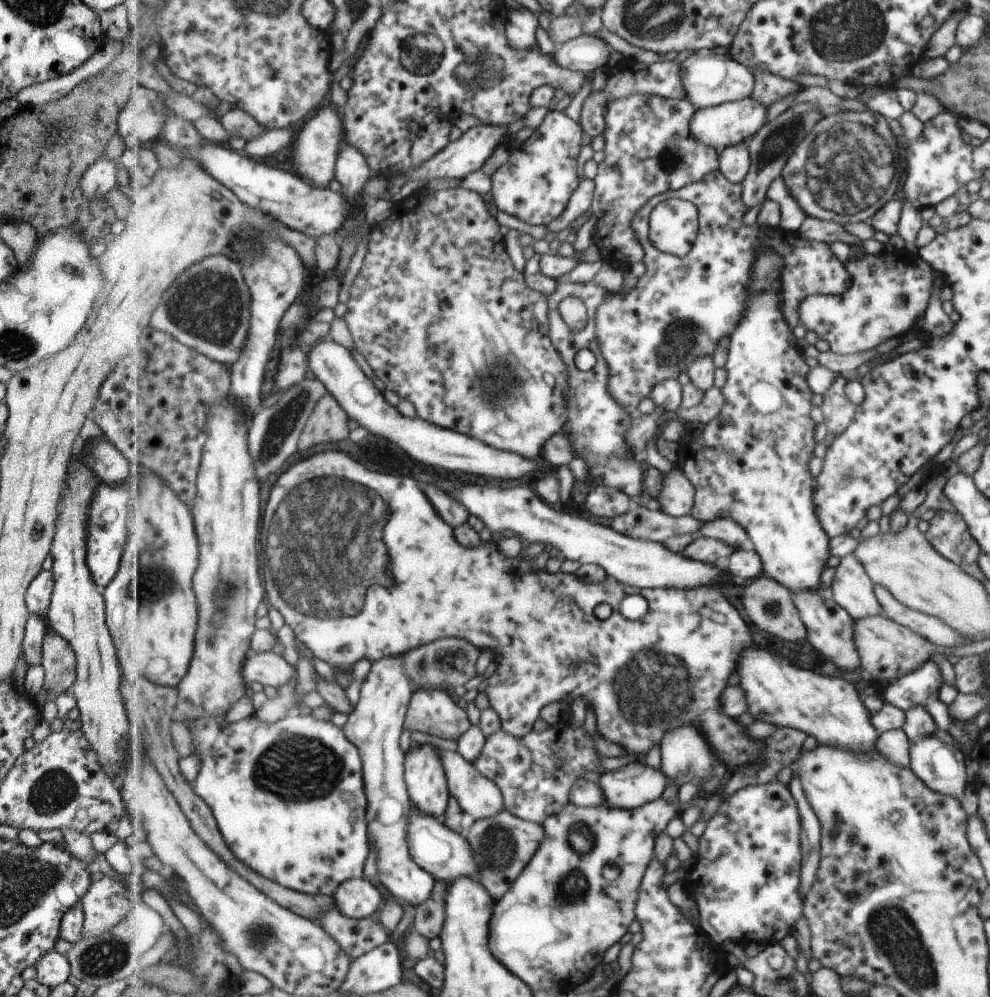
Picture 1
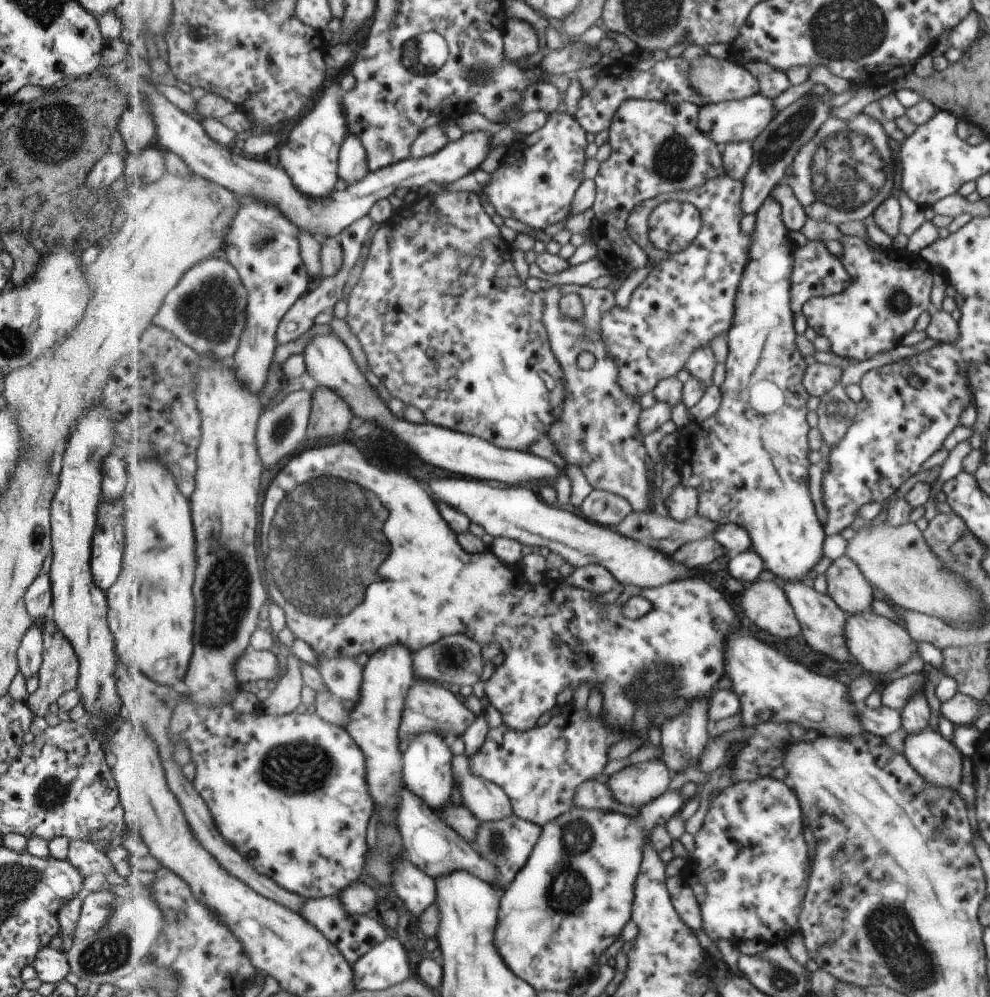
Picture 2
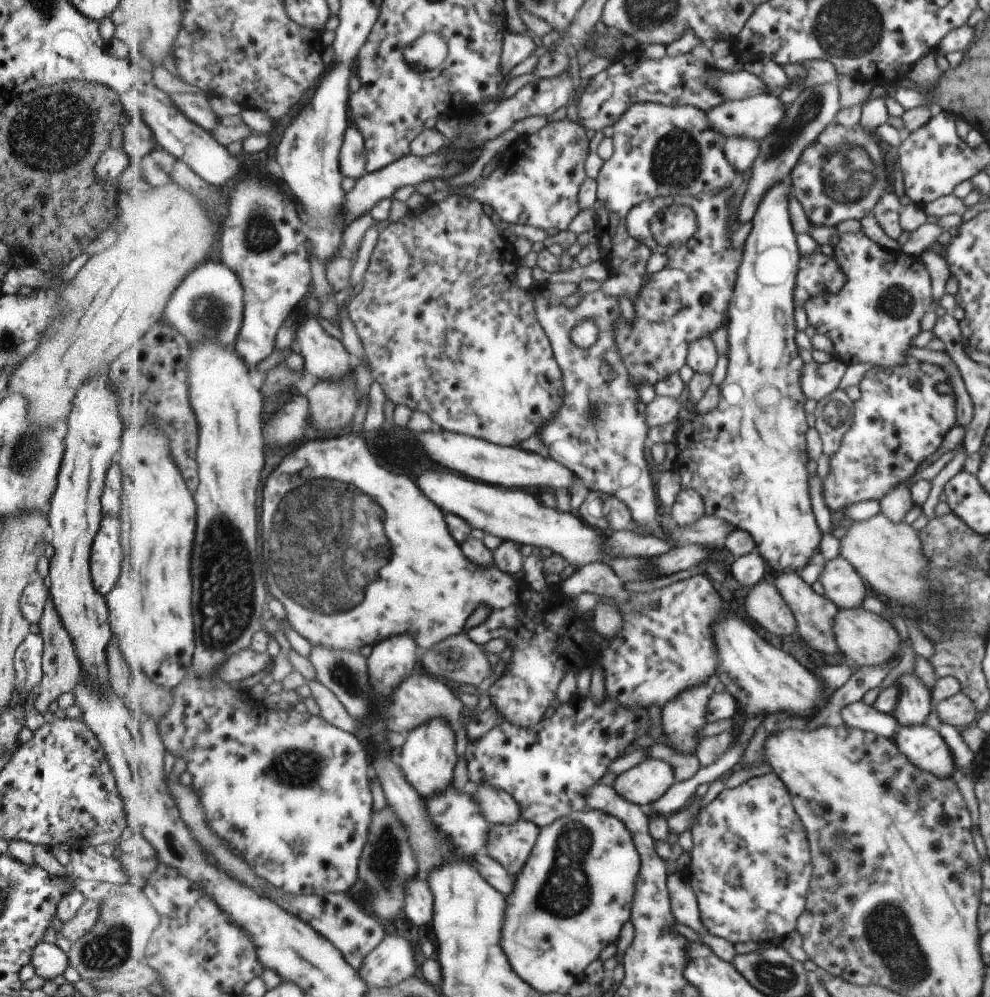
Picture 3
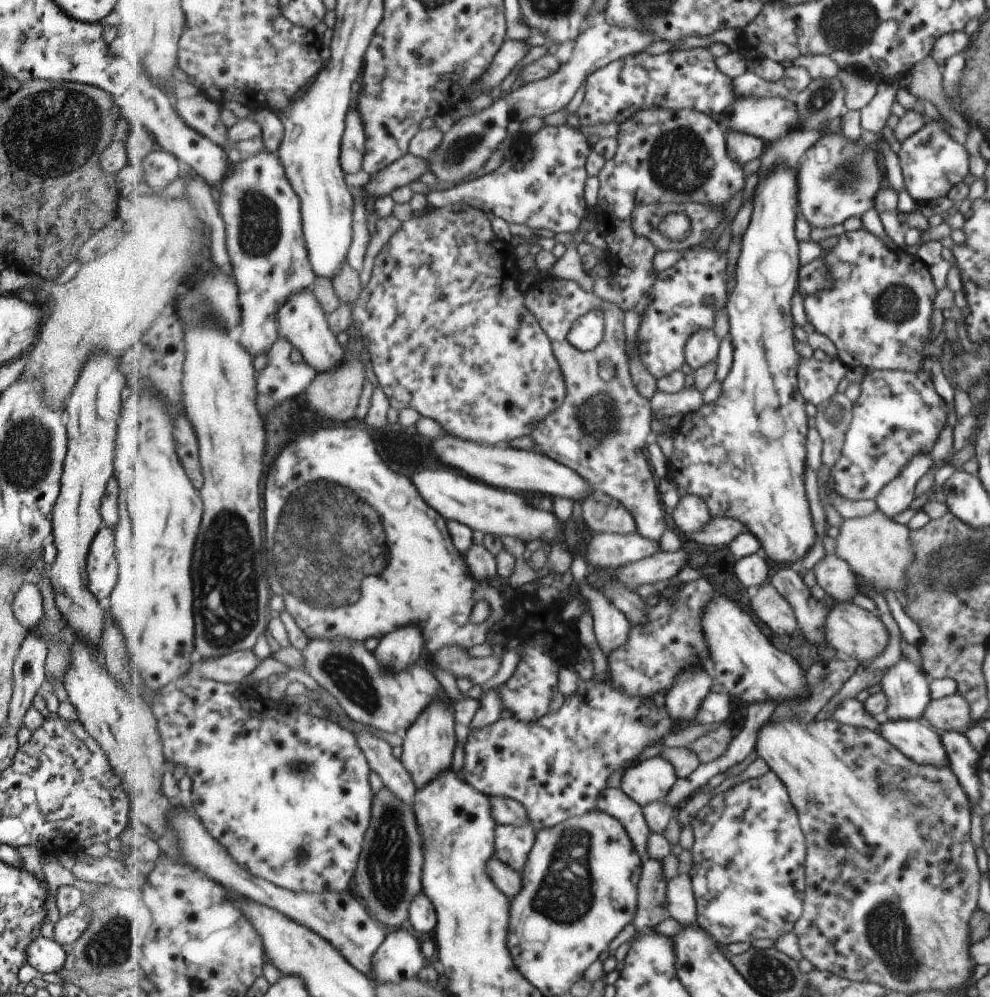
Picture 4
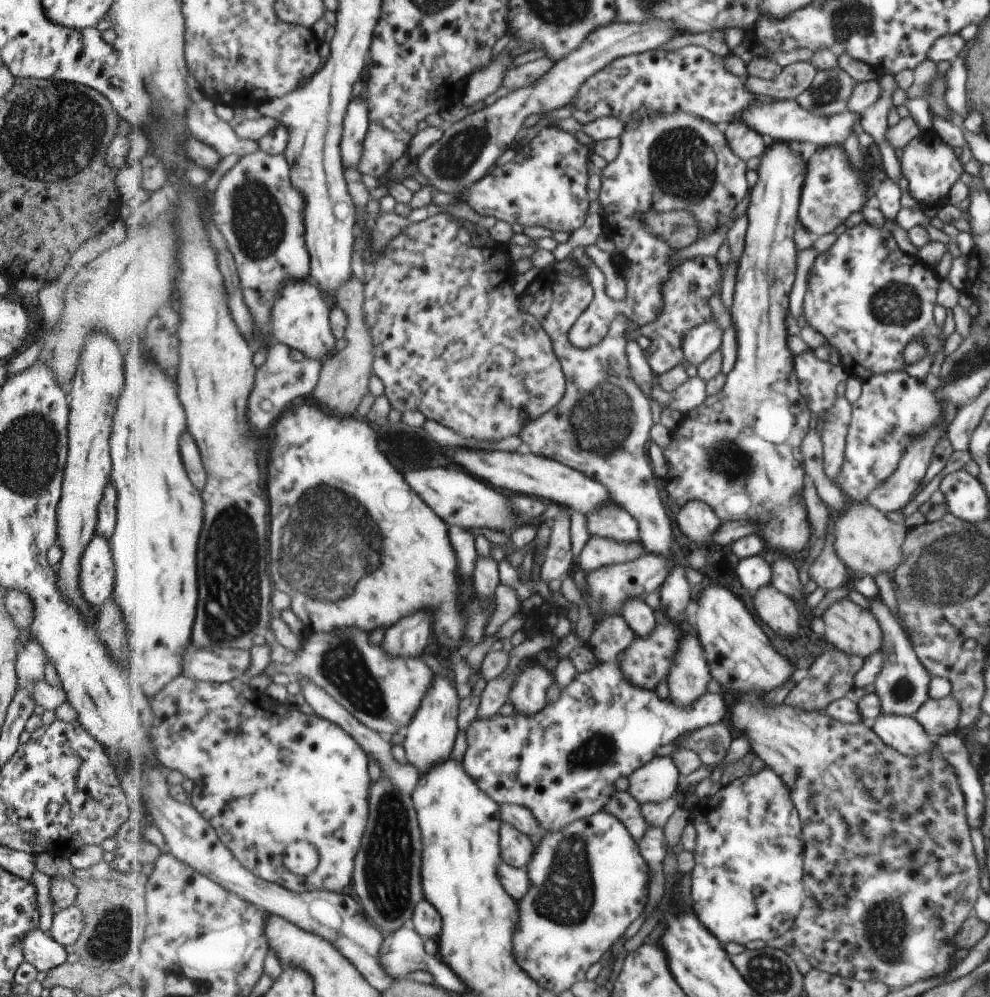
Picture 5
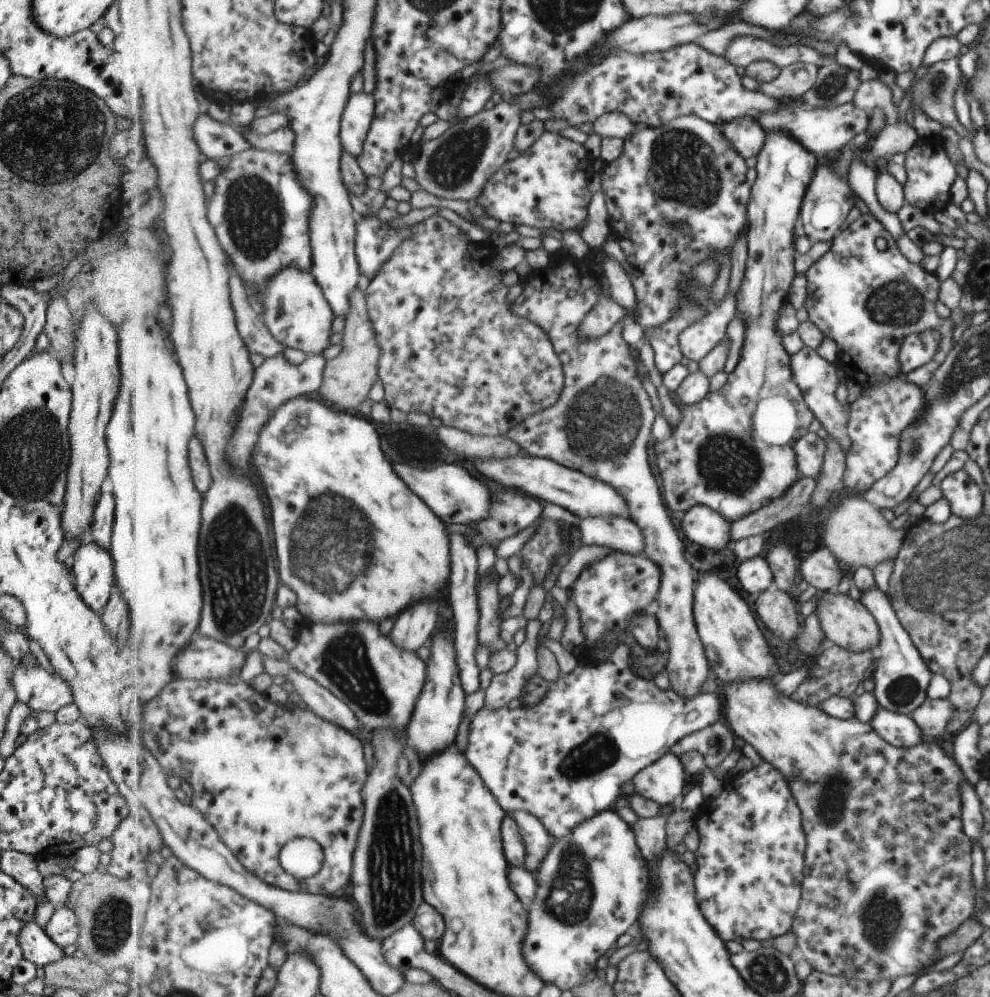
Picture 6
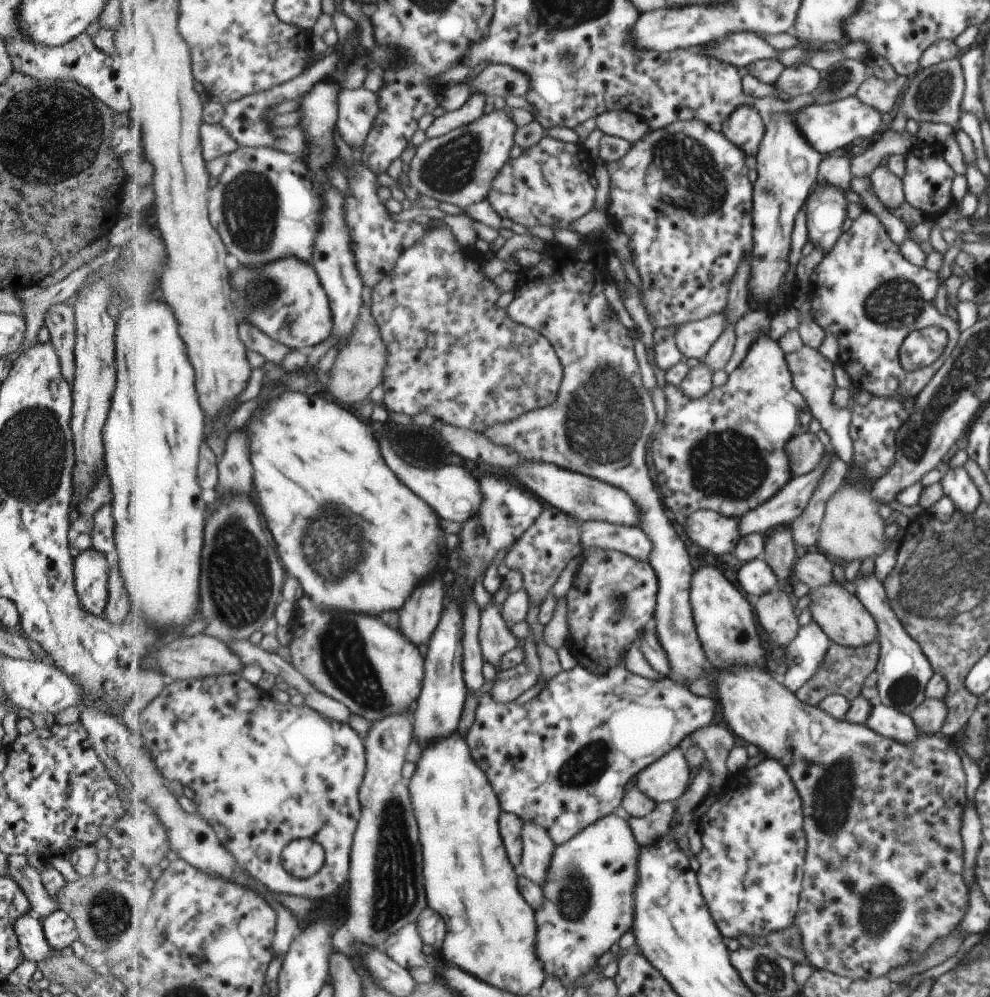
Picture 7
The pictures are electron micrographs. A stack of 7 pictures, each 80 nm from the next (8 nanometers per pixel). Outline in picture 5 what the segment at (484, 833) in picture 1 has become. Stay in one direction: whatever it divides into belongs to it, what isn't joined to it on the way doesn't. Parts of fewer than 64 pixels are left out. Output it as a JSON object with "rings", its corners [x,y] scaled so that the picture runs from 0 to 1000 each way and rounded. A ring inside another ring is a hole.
{"rings":[[[508,825],[505,832],[507,863],[522,871],[533,869],[541,849],[537,841],[517,826]]]}

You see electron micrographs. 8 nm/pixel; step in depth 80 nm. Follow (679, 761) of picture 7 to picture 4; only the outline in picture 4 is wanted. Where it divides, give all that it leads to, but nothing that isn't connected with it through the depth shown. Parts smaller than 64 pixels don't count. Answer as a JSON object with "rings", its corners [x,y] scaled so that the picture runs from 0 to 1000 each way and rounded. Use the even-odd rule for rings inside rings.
{"rings":[[[670,758],[660,759],[643,764],[643,766],[631,772],[625,790],[629,791],[633,798],[652,809],[656,805],[670,804],[684,786],[685,781],[685,774],[677,763],[670,760]]]}

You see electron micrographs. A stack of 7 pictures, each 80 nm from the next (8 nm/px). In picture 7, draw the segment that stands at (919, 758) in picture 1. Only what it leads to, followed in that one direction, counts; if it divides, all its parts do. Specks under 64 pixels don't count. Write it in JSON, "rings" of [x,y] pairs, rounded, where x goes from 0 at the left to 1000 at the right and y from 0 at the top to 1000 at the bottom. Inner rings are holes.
{"rings":[[[888,704],[881,707],[878,718],[873,725],[882,734],[903,744],[920,745],[928,738],[923,723],[920,722],[917,715],[892,708]]]}

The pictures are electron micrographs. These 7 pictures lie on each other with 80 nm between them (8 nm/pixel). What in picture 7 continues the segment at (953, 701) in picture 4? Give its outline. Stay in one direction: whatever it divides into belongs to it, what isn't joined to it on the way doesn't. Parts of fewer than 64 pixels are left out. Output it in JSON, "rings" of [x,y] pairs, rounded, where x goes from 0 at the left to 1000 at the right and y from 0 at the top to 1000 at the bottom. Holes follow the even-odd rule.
{"rings":[[[931,702],[926,710],[917,715],[928,736],[948,736],[949,730],[955,725],[957,711],[953,702]]]}

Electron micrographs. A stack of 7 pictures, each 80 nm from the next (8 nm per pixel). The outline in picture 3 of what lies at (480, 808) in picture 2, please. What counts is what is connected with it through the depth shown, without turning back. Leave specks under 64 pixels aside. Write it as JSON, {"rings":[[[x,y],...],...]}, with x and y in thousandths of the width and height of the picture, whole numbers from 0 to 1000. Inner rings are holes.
{"rings":[[[492,785],[477,787],[479,803],[485,808],[488,818],[499,827],[518,827],[527,820],[525,806],[510,792]]]}

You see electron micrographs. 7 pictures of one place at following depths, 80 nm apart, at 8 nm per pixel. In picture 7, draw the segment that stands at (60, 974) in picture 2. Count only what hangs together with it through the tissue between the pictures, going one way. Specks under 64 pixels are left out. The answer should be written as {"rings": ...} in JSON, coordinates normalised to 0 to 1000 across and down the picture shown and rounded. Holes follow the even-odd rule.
{"rings":[[[33,917],[23,918],[13,926],[14,936],[19,953],[24,963],[33,964],[35,967],[43,965],[54,959],[56,955],[49,948],[39,926]]]}

